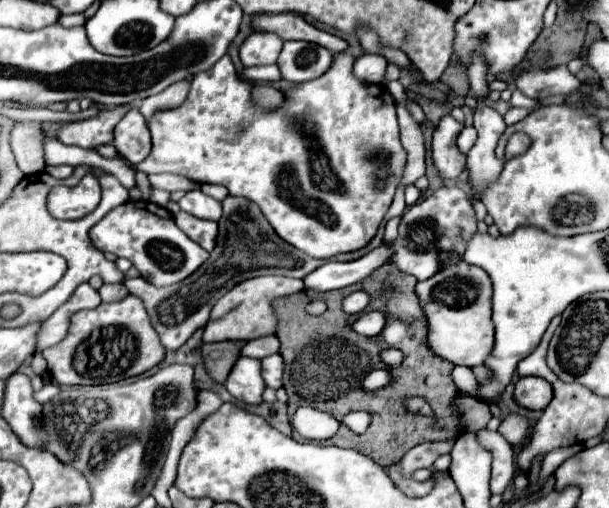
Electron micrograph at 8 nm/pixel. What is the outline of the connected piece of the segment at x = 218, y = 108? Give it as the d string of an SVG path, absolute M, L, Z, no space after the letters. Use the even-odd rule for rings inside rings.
M343 51L333 55L331 67L319 79L281 89L283 105L267 111L253 101L255 85L239 81L231 63L231 57L223 55L211 69L193 77L189 95L179 107L157 111L149 117L147 127L151 131L153 151L135 169L147 175L177 173L199 183L225 185L229 195L255 203L281 239L311 257L329 259L365 247L375 237L407 163L407 153L399 141L395 101L387 87L355 79L355 57ZM377 157L385 157L391 169L383 191L375 191L373 173L379 165Z

